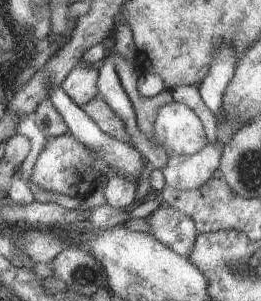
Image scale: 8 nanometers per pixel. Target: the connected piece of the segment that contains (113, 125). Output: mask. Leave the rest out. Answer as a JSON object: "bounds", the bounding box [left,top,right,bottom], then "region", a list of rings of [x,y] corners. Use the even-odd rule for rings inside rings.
{"bounds":[82,96,133,146],"region":[[[95,96],[93,100],[89,100],[85,106],[82,106],[82,109],[87,112],[89,118],[92,118],[101,127],[103,132],[106,132],[109,136],[114,136],[121,142],[131,143],[131,146],[133,146],[123,120],[119,118],[119,114],[115,114],[113,108],[109,108],[109,104],[103,96]]]}

